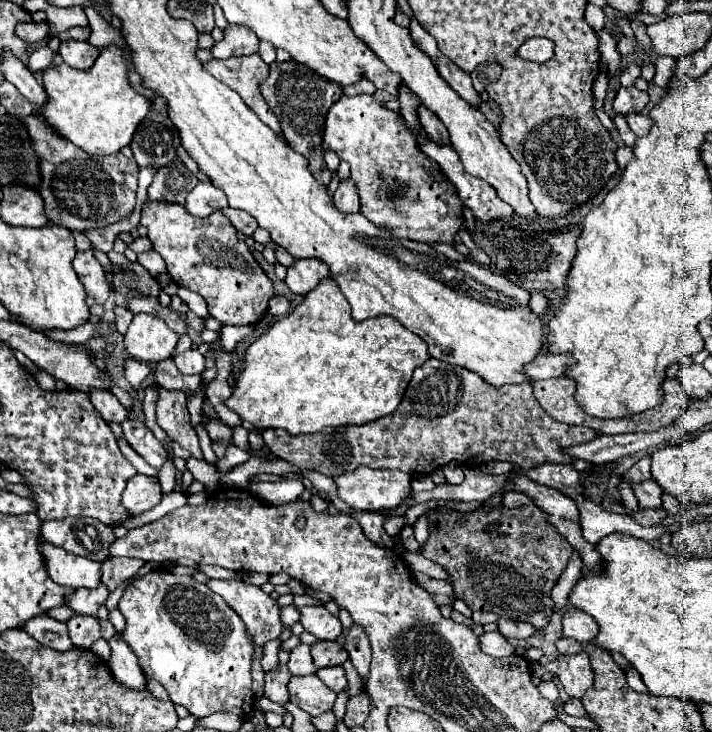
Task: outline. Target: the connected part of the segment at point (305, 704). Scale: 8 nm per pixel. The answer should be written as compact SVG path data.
M316 673L292 677L288 683L290 701L308 715L320 715L330 711L336 701L336 693L330 691Z

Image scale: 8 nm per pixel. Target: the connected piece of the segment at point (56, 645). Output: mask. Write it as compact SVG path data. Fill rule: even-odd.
M36 615L30 621L24 623L22 627L28 635L32 635L38 643L52 647L56 651L70 651L74 645L68 637L68 629L66 623L60 623L48 615Z

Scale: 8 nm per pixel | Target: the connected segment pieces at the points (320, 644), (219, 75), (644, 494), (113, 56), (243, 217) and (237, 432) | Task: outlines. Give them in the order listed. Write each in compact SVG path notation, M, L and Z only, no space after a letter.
M316 641L312 645L312 659L318 669L342 665L348 659L348 653L336 641Z
M258 53L246 55L246 57L230 57L224 61L210 59L208 63L202 63L202 65L210 75L214 75L218 81L228 85L230 89L234 89L250 105L250 109L268 127L272 127L272 131L276 131L276 135L284 137L276 115L266 105L260 93L260 85L268 79L268 65L262 61Z
M654 479L634 483L632 489L634 489L634 495L642 507L660 507L662 505L662 501L660 501L662 489L660 489L660 485L656 485Z
M106 45L96 63L88 71L72 69L70 65L52 65L42 75L48 93L48 105L40 111L54 131L92 155L114 155L130 145L140 121L150 113L152 101L136 93L128 79L128 61L116 45Z
M228 207L228 209L224 211L224 215L228 215L228 219L232 221L232 225L234 225L238 231L242 231L244 235L252 235L252 233L258 229L258 223L256 223L250 215L246 215L244 211L238 211L238 209Z
M242 426L232 428L233 444L242 450L248 451L250 445L248 442L248 431Z

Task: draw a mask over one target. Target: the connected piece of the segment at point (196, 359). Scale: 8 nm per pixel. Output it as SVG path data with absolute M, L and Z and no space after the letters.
M188 349L184 353L178 353L174 357L176 367L184 375L194 375L194 373L204 373L204 357L196 349Z

